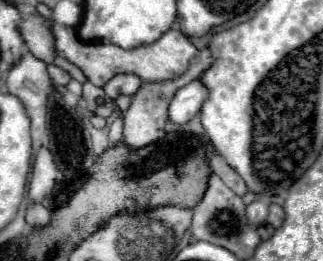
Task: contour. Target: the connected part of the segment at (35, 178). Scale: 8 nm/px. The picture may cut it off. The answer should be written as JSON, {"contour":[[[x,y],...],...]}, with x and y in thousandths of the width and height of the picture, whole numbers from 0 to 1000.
{"contour":[[[130,559],[105,598],[105,636],[93,674],[93,766],[130,774],[173,713],[173,674],[180,674],[180,644],[167,598],[149,575],[149,559]]]}

